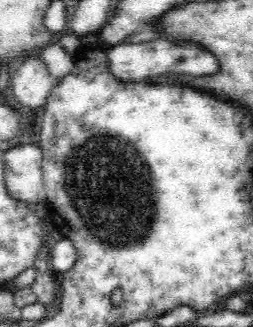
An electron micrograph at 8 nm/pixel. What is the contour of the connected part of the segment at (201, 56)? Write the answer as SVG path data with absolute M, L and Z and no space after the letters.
M167 39L136 44L115 44L106 49L106 66L108 74L119 82L145 83L149 75L159 75L167 72L185 72L191 76L213 75L219 71L219 63L211 53L205 53L198 45L188 43L173 43Z

